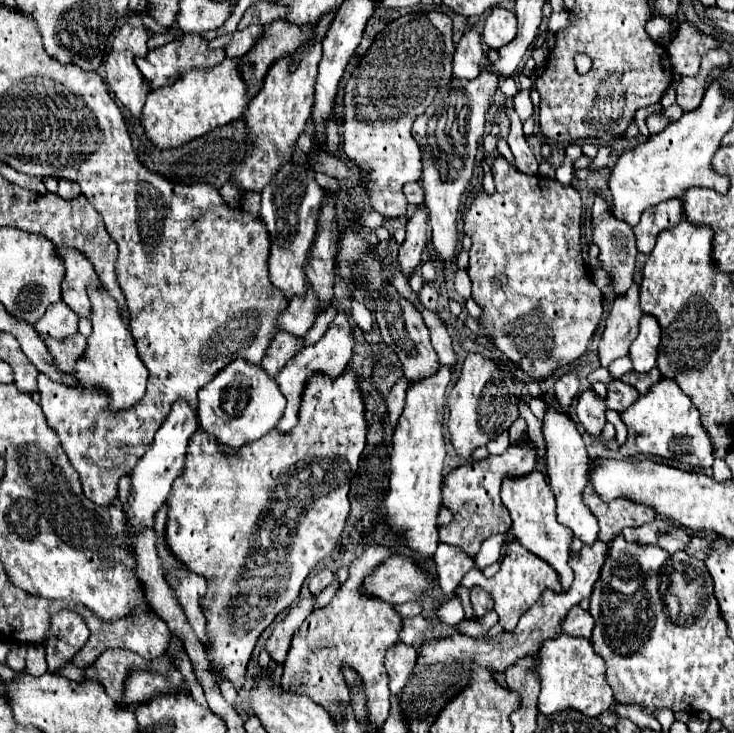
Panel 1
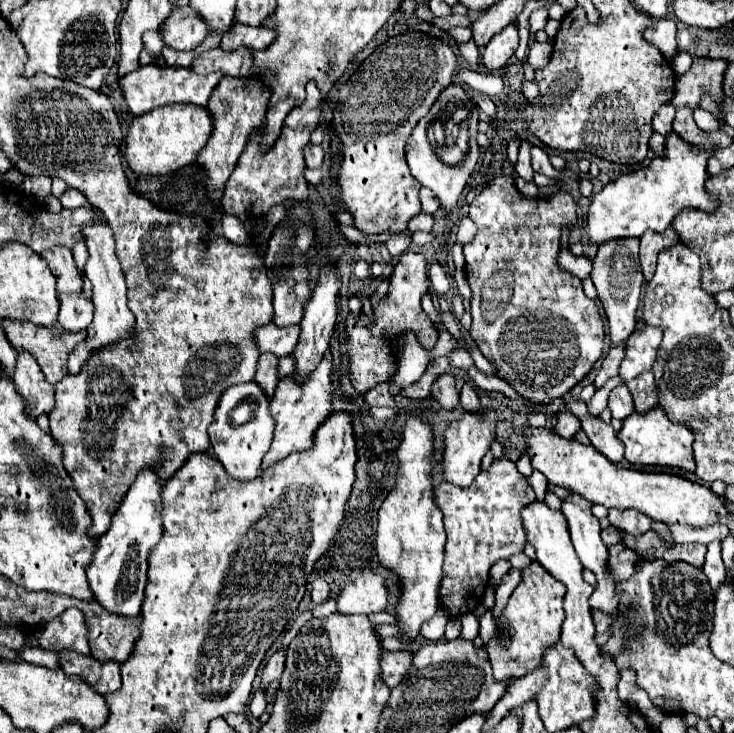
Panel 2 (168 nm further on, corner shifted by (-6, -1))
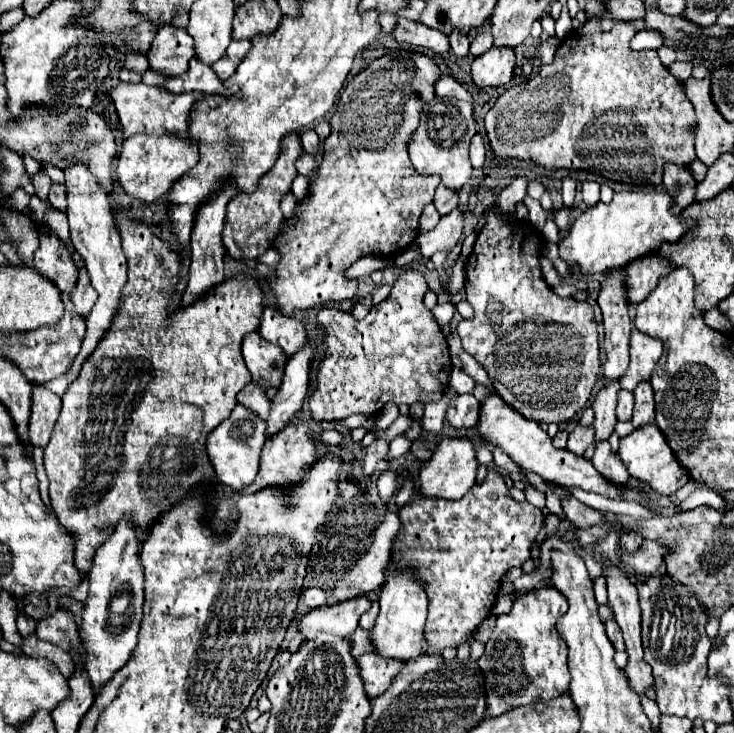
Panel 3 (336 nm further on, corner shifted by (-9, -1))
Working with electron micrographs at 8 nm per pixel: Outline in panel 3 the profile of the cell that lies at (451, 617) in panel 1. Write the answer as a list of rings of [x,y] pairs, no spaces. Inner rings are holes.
[[[411,568],[401,570],[397,574],[387,572],[385,584],[379,596],[381,612],[375,620],[375,628],[369,632],[369,640],[375,646],[375,654],[389,660],[401,660],[401,662],[417,658],[421,654],[423,626],[427,620],[427,602],[429,600],[427,600],[423,582],[417,580],[417,574]]]

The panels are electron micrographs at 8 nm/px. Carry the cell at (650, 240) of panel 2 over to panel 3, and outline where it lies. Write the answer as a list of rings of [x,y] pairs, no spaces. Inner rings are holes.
[[[651,254],[641,260],[631,262],[625,268],[623,286],[627,288],[629,304],[633,304],[633,306],[641,304],[643,298],[647,298],[651,294],[651,290],[655,290],[659,278],[667,276],[673,270],[673,266],[667,262],[669,260],[663,260],[659,254]]]

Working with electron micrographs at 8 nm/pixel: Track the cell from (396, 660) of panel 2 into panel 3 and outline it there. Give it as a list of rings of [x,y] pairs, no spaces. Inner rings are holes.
[[[375,652],[359,656],[357,664],[359,664],[359,674],[361,674],[361,680],[363,680],[363,686],[365,686],[365,692],[369,698],[383,694],[391,686],[395,672],[399,672],[403,668],[403,662],[385,660],[385,658],[377,656]]]

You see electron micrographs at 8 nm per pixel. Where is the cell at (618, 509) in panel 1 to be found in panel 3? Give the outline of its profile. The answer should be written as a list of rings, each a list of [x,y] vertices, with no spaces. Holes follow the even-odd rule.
[[[625,532],[621,536],[621,548],[623,548],[623,552],[635,552],[635,550],[639,550],[641,542],[643,542],[643,538],[637,532]]]

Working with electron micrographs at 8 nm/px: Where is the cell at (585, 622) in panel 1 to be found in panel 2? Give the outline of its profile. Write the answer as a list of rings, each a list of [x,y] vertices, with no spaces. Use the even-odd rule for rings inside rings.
[[[592,610],[592,618],[594,624],[596,624],[596,642],[598,644],[604,644],[608,640],[608,616],[604,612],[598,612],[598,610]]]

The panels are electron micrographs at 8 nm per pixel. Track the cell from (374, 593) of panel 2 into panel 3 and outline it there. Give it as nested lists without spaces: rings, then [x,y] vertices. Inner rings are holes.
[[[361,596],[357,600],[347,600],[341,604],[325,604],[321,608],[309,610],[301,622],[301,642],[311,642],[319,632],[327,632],[333,636],[349,636],[357,630],[359,616],[371,608],[371,600]]]

